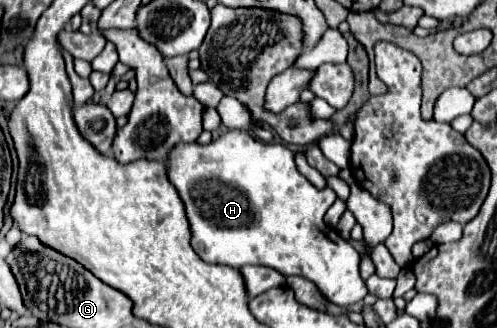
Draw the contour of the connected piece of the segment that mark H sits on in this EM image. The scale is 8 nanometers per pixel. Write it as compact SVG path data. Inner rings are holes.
M229 130L225 132L223 136L219 136L215 142L207 144L207 146L201 146L201 144L181 144L181 148L173 150L173 156L167 160L167 164L171 166L169 168L169 178L173 180L173 186L177 188L177 192L181 192L181 200L185 202L185 208L187 208L187 216L189 216L189 224L191 224L191 246L193 250L209 264L227 264L227 266L233 266L233 268L241 268L241 266L247 266L247 264L261 264L261 266L269 266L269 268L275 268L277 272L285 274L285 276L303 276L307 280L311 280L319 292L333 304L337 306L347 306L347 304L355 304L355 302L361 302L365 296L367 296L367 288L365 288L365 282L363 278L357 274L357 264L359 264L359 252L349 244L345 242L343 238L337 236L337 232L333 228L329 228L325 222L323 222L323 214L327 212L327 208L337 200L337 194L333 192L333 188L327 184L323 190L315 188L305 176L301 176L295 168L295 162L293 162L293 152L283 146L283 144L263 144L261 140L253 138L249 132L243 132L243 130Z

